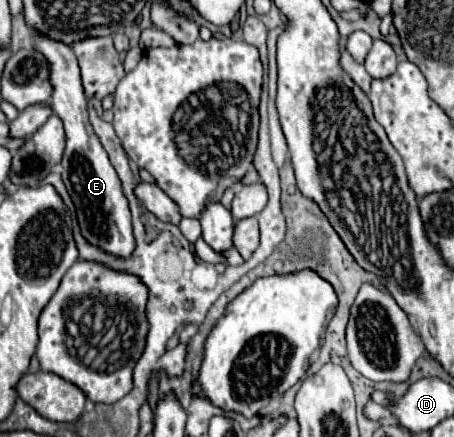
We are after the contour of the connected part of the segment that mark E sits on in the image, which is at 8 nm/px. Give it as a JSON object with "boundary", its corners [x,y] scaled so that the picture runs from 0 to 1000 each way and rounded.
{"boundary":[[[68,66],[68,80],[77,89],[77,112],[108,144],[108,181],[117,195],[112,245],[143,281],[148,336],[139,350],[139,396],[134,400],[139,400],[139,419],[148,423],[148,437],[165,465],[178,533],[196,556],[218,561],[240,579],[284,588],[297,565],[293,533],[289,533],[289,487],[280,474],[280,455],[271,451],[258,396],[249,391],[231,341],[222,336],[218,318],[205,309],[205,295],[192,277],[192,222],[178,199],[170,130],[161,126],[156,103],[148,103],[148,98],[90,80],[81,66]]]}

